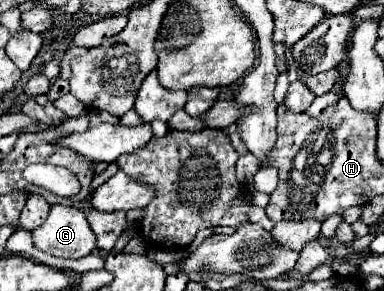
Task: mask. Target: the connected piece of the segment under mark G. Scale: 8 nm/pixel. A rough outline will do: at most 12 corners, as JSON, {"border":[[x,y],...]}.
{"border":[[51,206],[33,244],[61,258],[97,246],[83,210]]}

